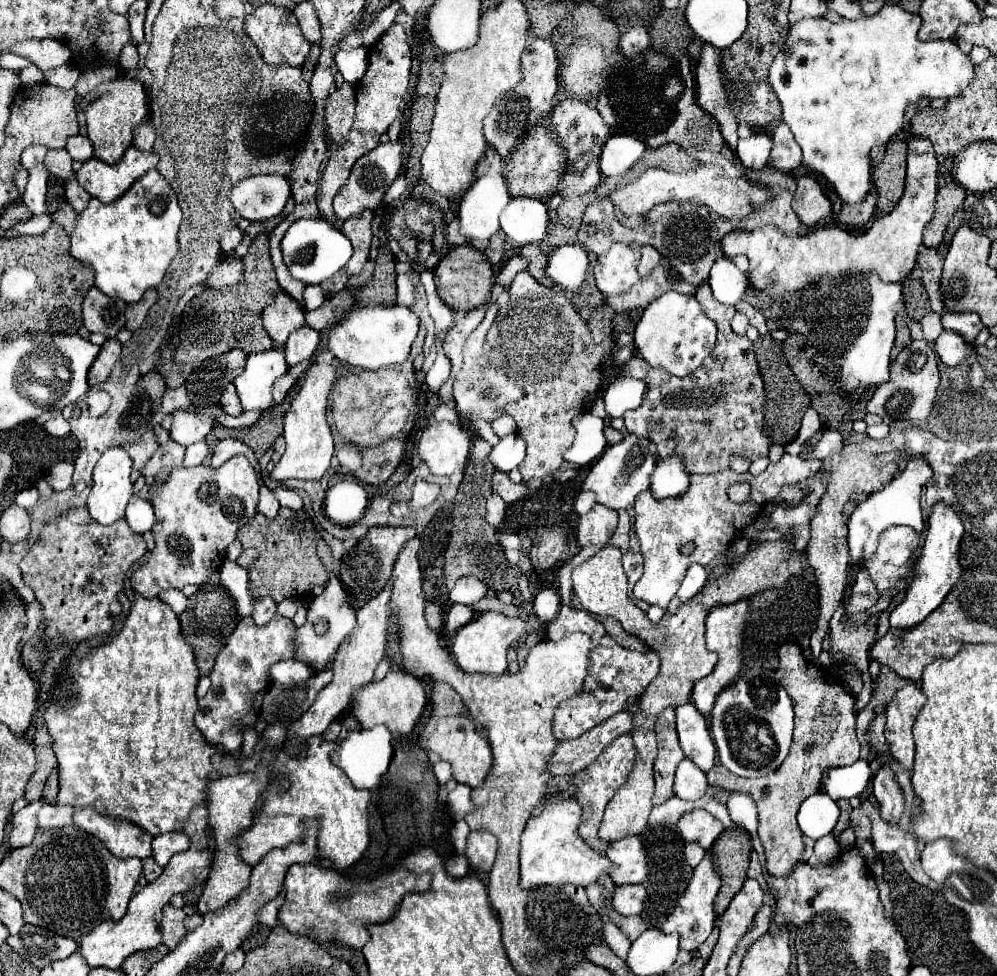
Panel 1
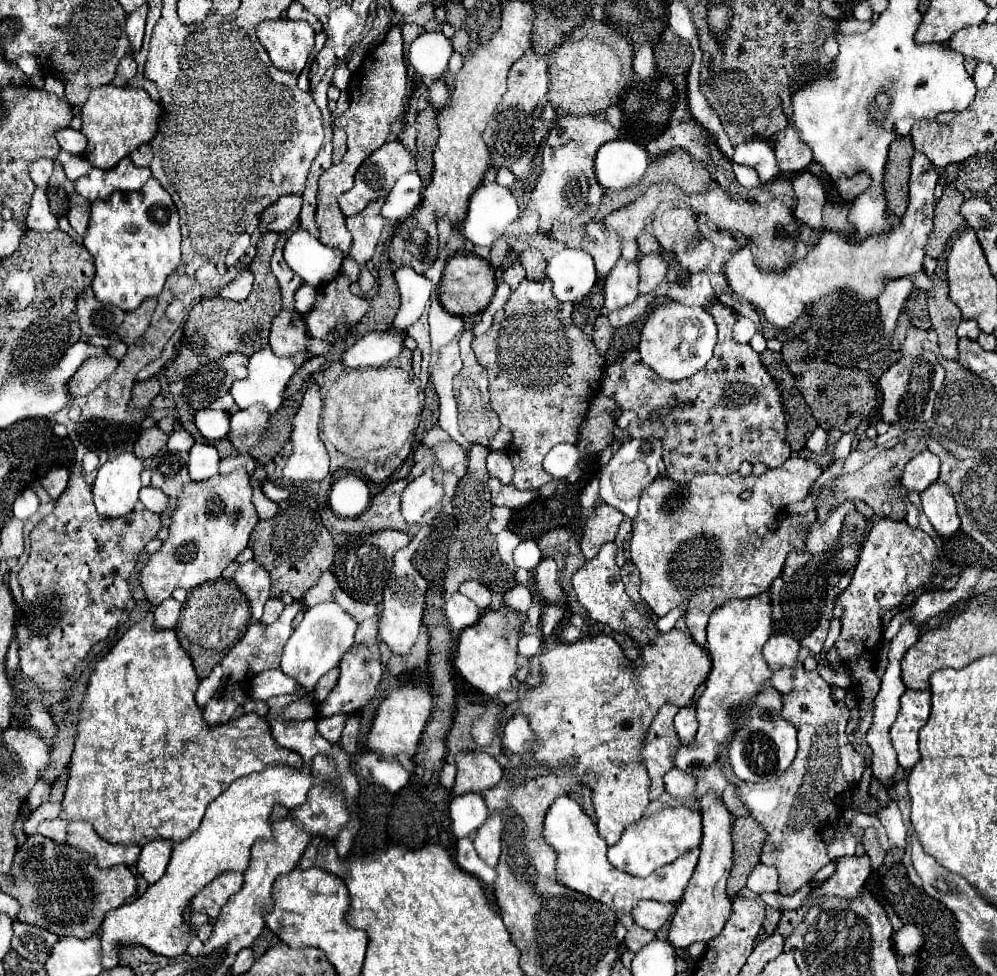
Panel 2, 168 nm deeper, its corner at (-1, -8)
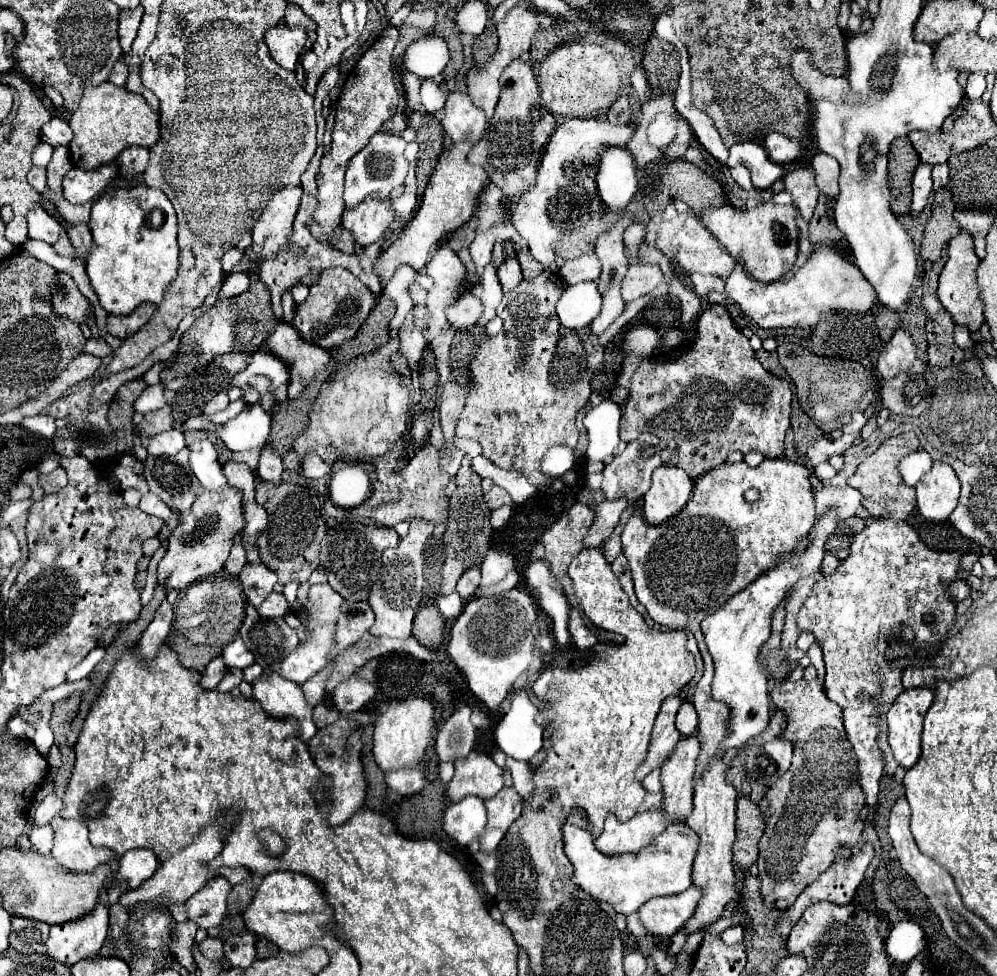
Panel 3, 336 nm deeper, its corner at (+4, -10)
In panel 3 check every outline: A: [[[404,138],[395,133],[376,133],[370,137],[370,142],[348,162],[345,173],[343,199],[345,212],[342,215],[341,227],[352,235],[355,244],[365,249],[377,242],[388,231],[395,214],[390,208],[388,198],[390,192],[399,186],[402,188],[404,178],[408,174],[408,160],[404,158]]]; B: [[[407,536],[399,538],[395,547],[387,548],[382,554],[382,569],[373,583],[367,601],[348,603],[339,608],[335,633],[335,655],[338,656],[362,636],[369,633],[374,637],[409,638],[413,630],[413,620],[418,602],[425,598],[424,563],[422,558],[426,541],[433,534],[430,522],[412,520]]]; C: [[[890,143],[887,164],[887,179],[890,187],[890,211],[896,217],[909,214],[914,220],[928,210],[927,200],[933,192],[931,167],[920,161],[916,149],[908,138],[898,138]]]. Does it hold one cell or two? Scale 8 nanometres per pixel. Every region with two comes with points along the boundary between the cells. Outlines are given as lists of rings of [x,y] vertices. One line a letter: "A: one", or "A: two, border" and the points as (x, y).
A: two, border (379, 198), (375, 194), (368, 195), (353, 207), (345, 209)
B: two, border (367, 600), (374, 614), (374, 621), (369, 627), (369, 632)
C: two, border (920, 161), (911, 175), (909, 213)

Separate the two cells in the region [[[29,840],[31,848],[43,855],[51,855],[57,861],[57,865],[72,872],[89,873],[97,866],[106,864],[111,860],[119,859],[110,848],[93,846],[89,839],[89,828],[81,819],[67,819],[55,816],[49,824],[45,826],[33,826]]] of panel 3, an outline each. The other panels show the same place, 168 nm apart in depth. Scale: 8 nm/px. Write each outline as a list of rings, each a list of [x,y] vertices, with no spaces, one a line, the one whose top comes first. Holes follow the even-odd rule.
[[[55,816],[49,823],[54,829],[54,844],[51,856],[57,865],[72,872],[89,873],[97,866],[119,859],[110,848],[93,846],[89,828],[81,819]]]
[[[46,824],[45,826],[33,826],[29,840],[31,848],[43,855],[51,855],[54,844],[54,829]]]

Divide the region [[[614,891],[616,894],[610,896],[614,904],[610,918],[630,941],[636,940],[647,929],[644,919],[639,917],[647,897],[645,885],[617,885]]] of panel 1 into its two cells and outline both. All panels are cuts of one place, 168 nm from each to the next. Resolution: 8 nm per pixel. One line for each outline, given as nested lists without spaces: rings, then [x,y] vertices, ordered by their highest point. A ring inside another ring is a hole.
[[[617,885],[613,888],[616,894],[610,899],[615,912],[621,916],[640,915],[644,909],[647,891],[645,885]]]
[[[610,909],[610,918],[630,941],[636,940],[647,929],[644,919],[639,917],[639,915],[621,916],[614,909]]]

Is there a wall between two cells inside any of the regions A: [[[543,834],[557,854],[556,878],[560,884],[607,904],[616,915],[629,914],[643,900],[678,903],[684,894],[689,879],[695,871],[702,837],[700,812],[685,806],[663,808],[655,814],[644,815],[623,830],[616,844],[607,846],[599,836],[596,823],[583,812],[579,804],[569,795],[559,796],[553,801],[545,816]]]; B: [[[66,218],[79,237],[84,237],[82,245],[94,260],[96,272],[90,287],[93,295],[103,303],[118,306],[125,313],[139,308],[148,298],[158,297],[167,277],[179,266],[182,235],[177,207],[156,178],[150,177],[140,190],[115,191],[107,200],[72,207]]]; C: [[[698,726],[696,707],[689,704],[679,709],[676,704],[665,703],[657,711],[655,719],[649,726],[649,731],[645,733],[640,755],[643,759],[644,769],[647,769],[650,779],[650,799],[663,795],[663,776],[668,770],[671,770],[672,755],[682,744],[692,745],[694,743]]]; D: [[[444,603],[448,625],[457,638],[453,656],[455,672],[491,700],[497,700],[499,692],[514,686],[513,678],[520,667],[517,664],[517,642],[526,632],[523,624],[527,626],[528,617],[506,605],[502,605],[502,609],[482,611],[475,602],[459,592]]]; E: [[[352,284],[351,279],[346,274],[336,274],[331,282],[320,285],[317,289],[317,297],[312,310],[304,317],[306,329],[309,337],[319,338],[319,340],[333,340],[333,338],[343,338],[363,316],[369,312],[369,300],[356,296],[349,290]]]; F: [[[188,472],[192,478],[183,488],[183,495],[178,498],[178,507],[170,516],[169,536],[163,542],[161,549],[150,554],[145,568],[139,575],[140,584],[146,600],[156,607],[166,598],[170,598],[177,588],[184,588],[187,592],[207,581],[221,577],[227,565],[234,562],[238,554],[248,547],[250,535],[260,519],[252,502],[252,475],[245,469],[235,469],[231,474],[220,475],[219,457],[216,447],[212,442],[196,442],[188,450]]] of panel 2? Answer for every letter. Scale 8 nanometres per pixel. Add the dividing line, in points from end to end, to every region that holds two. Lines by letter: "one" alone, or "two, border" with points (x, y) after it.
A: two, border (607, 846), (606, 858), (612, 865), (641, 877), (670, 862), (691, 847), (697, 847)
B: two, border (89, 204), (90, 213), (84, 237)
C: two, border (680, 709), (674, 715), (673, 726), (682, 743)
D: two, border (482, 611), (478, 618), (470, 625), (467, 625), (457, 637)
E: one
F: two, border (219, 475), (208, 479), (192, 481)

